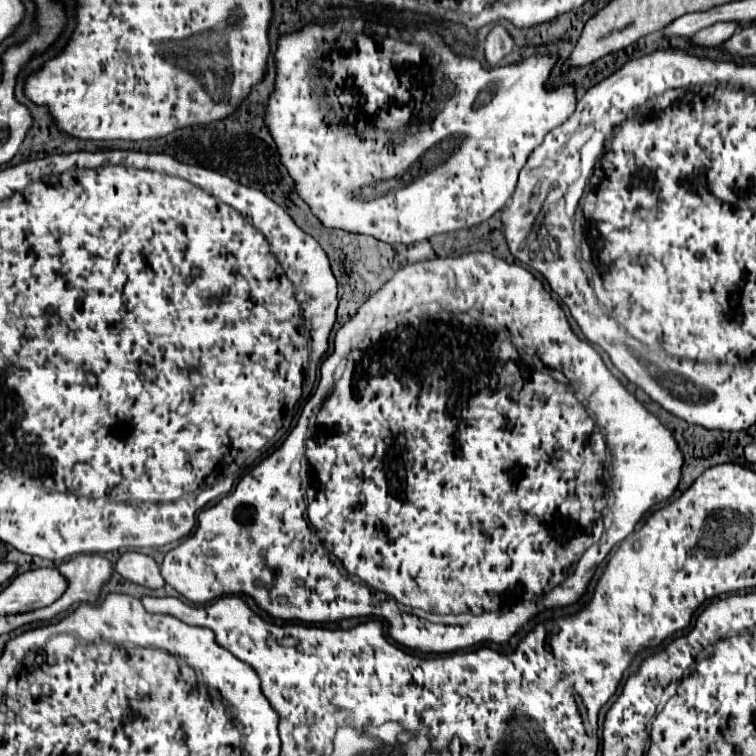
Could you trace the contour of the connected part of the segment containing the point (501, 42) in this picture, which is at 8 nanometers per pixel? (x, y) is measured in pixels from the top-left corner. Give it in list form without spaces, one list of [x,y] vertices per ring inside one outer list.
[[[495,25],[485,39],[485,55],[489,65],[497,65],[513,49],[513,37],[501,25]]]

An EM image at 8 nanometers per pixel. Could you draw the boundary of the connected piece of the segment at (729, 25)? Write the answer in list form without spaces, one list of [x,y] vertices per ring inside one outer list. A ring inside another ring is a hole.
[[[725,21],[725,23],[715,23],[711,27],[701,29],[699,33],[695,33],[693,43],[703,45],[703,47],[713,47],[713,45],[721,45],[729,39],[729,35],[733,35],[739,29],[739,23],[735,21]]]

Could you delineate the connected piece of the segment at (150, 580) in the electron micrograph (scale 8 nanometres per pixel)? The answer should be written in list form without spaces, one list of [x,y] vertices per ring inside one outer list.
[[[135,551],[125,553],[115,563],[115,571],[123,579],[129,579],[129,581],[143,585],[147,589],[159,589],[165,585],[165,579],[161,577],[157,563],[149,555],[143,555],[143,553],[135,553]]]

